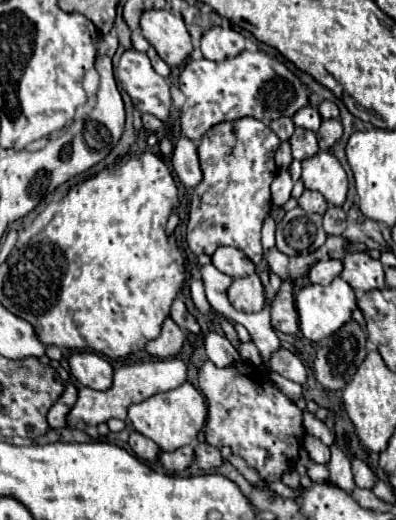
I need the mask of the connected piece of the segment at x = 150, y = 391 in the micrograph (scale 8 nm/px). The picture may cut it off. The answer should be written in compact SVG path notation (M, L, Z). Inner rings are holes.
M165 359L165 361L149 361L149 363L135 363L125 365L115 371L113 387L107 391L95 391L89 387L79 389L77 405L73 407L73 413L69 413L69 427L75 427L79 421L85 421L87 425L99 425L107 423L109 419L127 419L127 409L133 403L141 403L151 395L165 393L169 389L175 389L187 381L187 365L181 359Z

